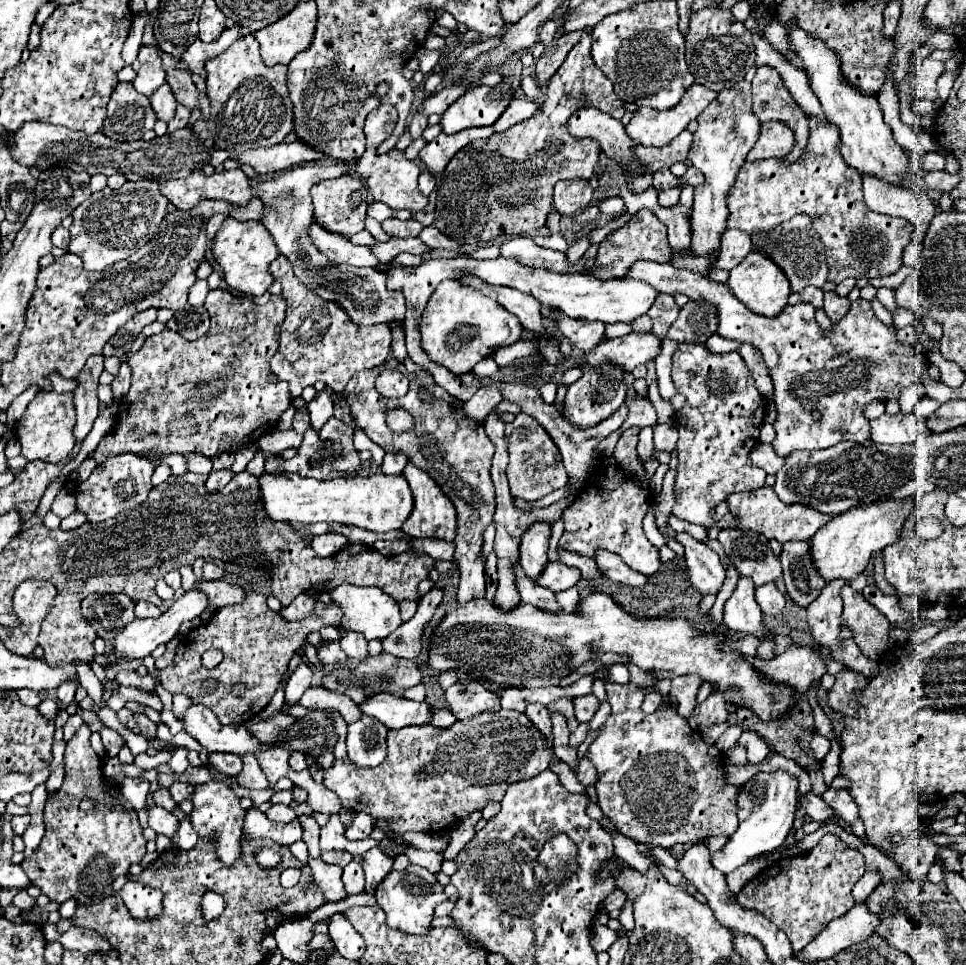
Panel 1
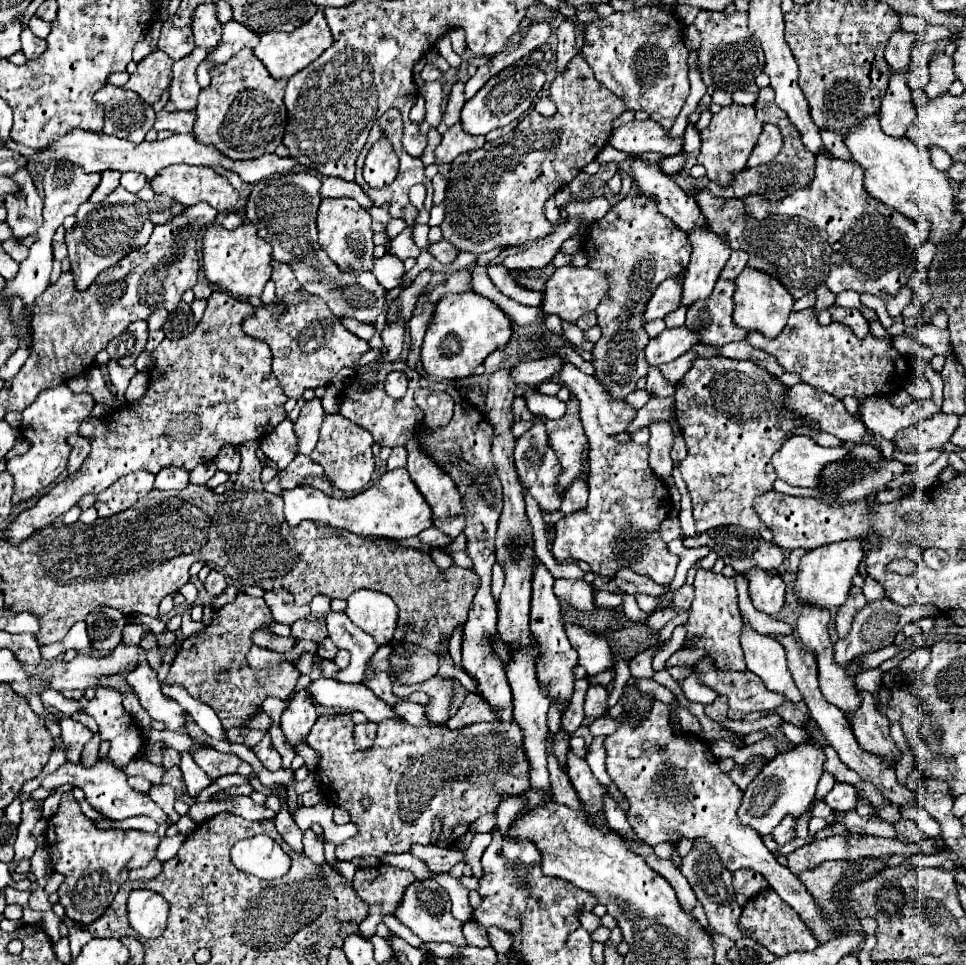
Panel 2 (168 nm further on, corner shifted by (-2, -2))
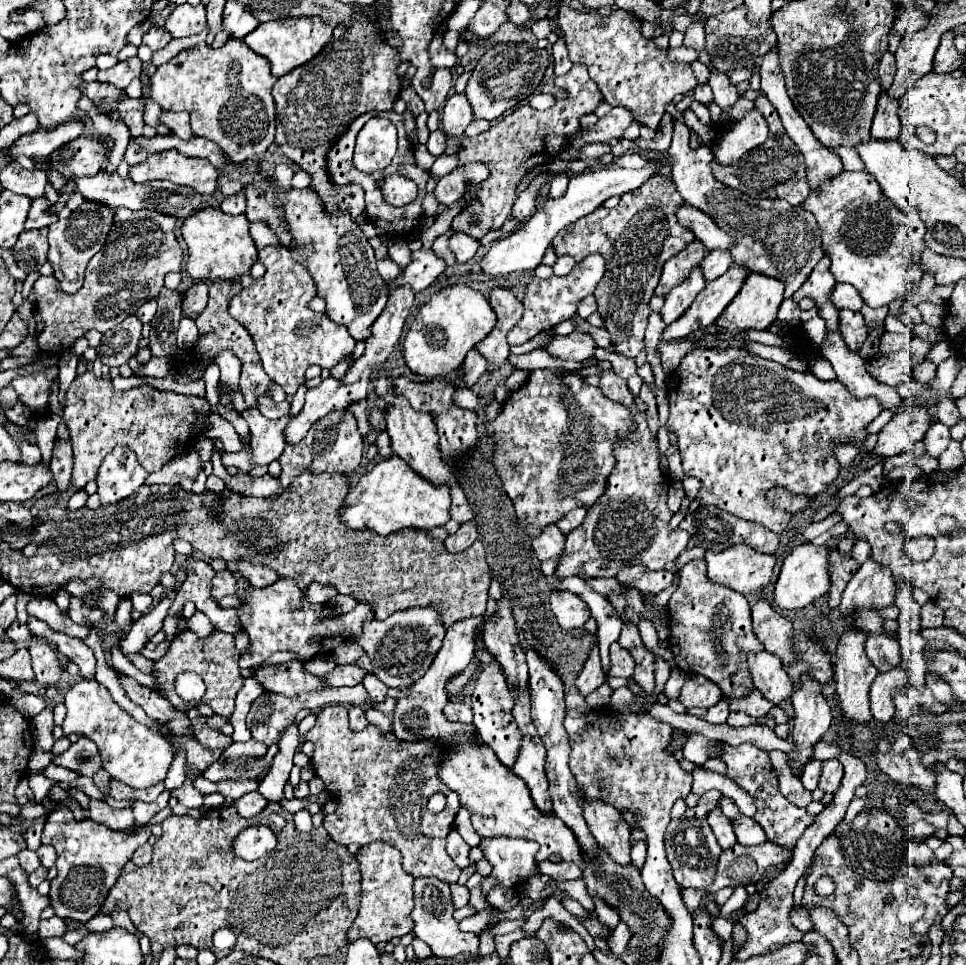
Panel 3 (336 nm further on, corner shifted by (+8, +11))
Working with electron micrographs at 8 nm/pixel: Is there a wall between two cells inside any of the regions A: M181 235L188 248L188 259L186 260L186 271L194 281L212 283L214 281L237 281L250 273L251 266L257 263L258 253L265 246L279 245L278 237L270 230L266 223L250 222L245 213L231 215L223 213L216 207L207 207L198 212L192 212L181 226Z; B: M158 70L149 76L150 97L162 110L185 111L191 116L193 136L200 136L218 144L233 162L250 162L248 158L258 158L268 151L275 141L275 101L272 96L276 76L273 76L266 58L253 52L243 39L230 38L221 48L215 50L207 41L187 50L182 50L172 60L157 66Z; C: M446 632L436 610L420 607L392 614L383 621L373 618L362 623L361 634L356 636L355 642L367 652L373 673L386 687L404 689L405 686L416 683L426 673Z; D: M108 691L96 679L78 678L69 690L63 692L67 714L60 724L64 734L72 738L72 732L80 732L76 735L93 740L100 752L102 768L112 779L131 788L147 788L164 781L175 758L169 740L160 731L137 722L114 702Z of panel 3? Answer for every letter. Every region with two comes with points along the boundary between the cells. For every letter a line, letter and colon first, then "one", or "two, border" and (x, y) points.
A: two, border (251, 222), (249, 224), (249, 233), (258, 251)
B: one
C: one
D: one

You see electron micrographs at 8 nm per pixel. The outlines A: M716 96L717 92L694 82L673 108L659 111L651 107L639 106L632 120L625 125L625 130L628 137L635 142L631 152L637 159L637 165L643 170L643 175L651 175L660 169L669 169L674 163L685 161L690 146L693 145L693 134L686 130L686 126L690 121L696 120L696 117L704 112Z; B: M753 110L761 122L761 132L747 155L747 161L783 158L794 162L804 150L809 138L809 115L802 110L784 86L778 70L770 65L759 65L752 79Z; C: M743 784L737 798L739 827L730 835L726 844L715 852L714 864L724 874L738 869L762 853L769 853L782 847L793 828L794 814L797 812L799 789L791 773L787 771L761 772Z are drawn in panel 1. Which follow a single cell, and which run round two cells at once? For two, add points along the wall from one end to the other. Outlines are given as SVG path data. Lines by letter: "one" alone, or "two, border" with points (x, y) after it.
A: two, border (685, 130), (682, 130), (668, 144), (663, 146), (635, 144)
B: two, border (761, 122), (770, 119), (781, 120), (793, 132), (795, 145), (784, 158)
C: one

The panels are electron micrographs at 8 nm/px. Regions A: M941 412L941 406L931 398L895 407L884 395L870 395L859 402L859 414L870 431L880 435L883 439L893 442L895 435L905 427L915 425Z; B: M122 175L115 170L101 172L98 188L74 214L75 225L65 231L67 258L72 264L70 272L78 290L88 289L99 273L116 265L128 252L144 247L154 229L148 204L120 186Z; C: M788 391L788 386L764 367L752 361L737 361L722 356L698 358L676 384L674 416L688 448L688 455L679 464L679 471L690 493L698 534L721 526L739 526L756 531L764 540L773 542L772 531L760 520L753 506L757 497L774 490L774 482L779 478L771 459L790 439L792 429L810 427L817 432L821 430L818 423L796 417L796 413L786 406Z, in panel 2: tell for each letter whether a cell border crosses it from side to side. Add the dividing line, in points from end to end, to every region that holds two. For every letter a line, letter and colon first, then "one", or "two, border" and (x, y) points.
A: one
B: two, border (119, 186), (116, 186), (99, 202), (89, 201)
C: one

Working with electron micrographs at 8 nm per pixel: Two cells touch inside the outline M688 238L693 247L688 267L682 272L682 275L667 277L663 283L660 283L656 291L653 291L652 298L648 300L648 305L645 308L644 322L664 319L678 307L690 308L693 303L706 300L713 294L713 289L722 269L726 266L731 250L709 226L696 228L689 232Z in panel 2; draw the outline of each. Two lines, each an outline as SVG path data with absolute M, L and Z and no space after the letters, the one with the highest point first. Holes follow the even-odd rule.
M709 226L696 228L689 232L688 238L693 251L688 267L682 272L681 306L685 308L690 308L693 303L706 300L713 294L720 273L731 255L725 241Z
M682 275L667 277L660 283L652 298L648 300L644 312L644 322L664 319L678 307L681 307L683 293Z

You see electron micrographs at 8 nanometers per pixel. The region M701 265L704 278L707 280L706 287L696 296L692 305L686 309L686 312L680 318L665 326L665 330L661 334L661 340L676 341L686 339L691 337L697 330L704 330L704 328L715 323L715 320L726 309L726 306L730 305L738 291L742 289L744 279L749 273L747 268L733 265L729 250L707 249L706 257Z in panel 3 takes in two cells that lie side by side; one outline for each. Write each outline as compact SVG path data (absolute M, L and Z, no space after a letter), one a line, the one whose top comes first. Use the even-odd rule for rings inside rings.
M707 249L706 257L701 265L704 278L707 282L711 282L725 274L730 266L733 266L733 261L729 250Z
M738 265L730 266L730 269L714 281L707 282L704 290L696 296L686 312L674 322L665 326L661 340L676 341L691 337L697 330L715 323L720 314L730 305L749 273L747 268Z

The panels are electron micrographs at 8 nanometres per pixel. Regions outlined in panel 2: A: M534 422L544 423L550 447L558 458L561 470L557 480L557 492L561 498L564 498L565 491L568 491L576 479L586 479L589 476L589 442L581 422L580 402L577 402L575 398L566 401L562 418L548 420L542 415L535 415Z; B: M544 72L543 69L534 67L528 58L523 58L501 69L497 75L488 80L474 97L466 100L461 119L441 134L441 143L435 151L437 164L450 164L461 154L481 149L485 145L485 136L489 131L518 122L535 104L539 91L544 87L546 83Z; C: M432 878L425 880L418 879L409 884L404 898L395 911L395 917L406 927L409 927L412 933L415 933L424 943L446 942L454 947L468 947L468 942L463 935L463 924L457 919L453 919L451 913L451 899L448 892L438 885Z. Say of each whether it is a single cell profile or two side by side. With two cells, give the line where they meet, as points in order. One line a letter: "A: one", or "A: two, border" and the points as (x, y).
A: one
B: two, border (460, 120), (461, 126), (468, 133), (484, 136)
C: one

